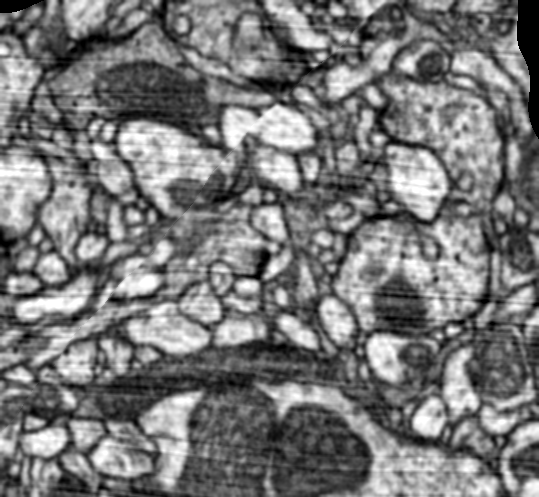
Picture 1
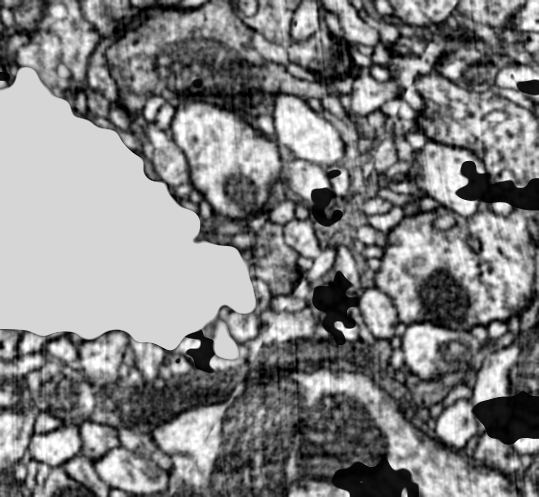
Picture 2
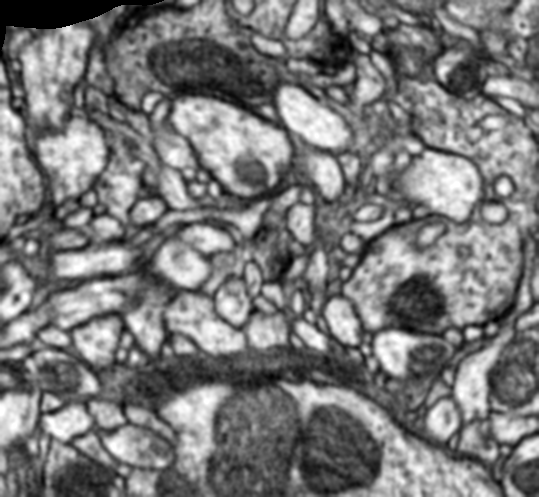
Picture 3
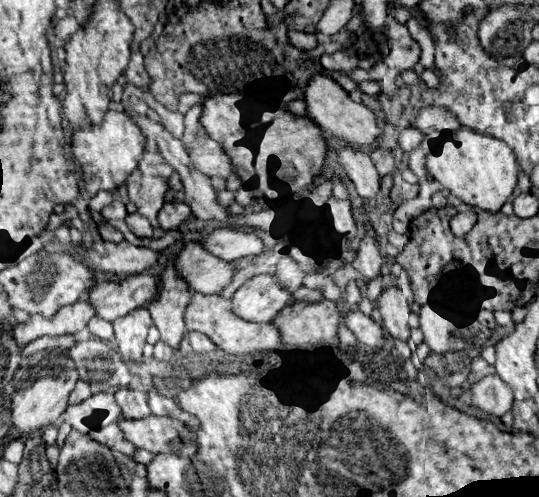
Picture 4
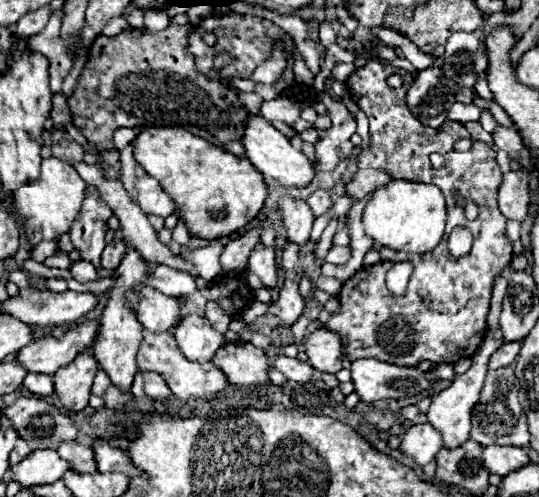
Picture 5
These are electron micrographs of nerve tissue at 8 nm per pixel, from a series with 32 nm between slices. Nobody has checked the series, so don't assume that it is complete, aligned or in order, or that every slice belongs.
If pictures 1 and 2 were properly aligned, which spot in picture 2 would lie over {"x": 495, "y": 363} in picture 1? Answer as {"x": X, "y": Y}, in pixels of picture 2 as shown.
{"x": 534, "y": 371}

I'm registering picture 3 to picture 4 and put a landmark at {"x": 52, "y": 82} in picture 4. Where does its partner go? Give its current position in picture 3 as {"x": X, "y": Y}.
{"x": 10, "y": 95}

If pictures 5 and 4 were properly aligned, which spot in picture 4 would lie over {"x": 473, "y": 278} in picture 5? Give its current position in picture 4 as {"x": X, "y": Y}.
{"x": 532, "y": 237}

